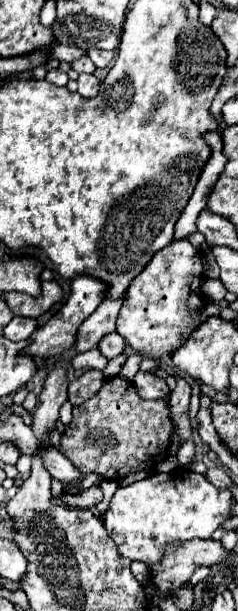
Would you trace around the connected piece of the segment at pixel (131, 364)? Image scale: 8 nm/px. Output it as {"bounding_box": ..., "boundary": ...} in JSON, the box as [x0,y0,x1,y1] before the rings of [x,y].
{"bounding_box":[120,353,143,381],"boundary":[[[139,353],[132,354],[128,357],[126,363],[121,368],[120,376],[132,381],[136,372],[139,371],[143,356]]]}

